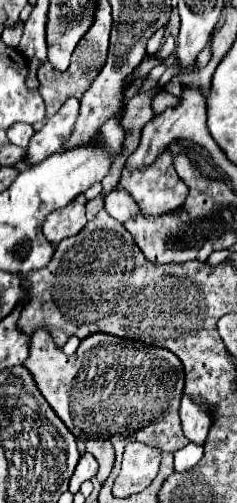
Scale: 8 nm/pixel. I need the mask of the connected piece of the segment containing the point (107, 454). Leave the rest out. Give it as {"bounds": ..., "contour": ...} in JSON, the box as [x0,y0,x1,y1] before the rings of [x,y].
{"bounds":[85,440,115,484],"contour":[[[87,440],[85,448],[99,462],[99,470],[97,470],[97,476],[95,478],[103,484],[107,480],[111,468],[113,468],[113,460],[115,460],[113,444],[109,444],[109,440]]]}

